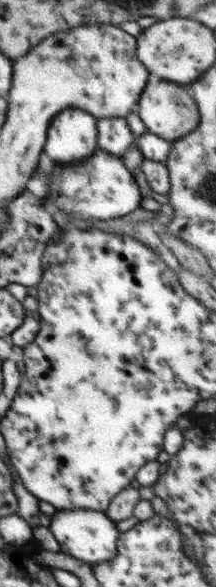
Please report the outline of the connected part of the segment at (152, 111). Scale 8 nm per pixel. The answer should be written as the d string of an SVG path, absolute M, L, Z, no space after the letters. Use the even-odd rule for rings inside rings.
M153 73L147 77L147 85L139 98L139 111L137 109L135 111L149 132L166 139L170 143L197 129L200 122L198 105L190 91L187 91L185 87L175 85L175 83L159 79Z

